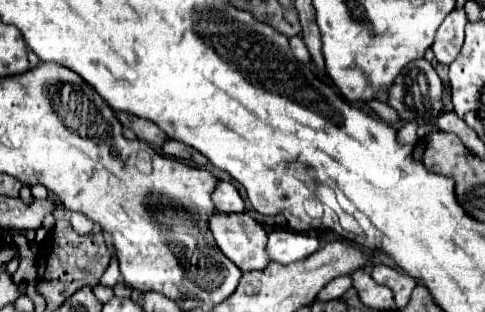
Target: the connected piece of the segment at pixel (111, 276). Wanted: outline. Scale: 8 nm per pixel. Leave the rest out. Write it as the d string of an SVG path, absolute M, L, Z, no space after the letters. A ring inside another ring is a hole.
M112 257L112 263L110 263L108 271L100 277L98 285L102 285L102 287L114 287L118 281L122 281L122 277L120 277L120 271L118 271L118 265L116 265L116 257Z

